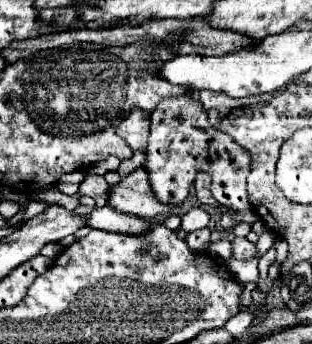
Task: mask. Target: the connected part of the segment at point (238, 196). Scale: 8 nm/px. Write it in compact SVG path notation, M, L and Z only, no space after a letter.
M190 94L180 96L178 100L166 100L166 104L158 104L152 112L144 168L160 204L184 202L194 186L196 174L208 174L212 178L212 196L218 204L232 210L252 208L246 190L250 152L236 144L226 132L212 128L202 104L192 100Z

